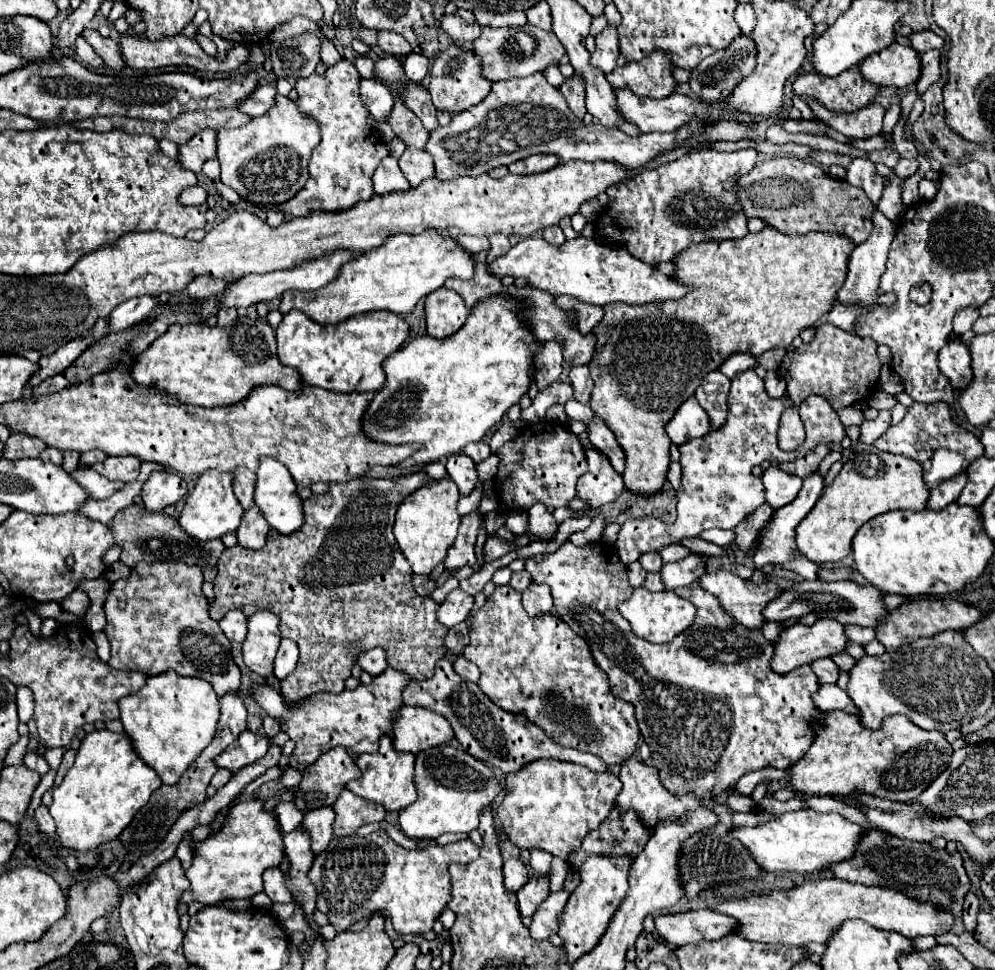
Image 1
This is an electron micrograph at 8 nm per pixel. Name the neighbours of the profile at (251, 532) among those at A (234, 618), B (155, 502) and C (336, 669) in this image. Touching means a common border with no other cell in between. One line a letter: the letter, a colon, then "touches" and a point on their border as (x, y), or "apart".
A: apart
B: apart
C: touches (255, 549)

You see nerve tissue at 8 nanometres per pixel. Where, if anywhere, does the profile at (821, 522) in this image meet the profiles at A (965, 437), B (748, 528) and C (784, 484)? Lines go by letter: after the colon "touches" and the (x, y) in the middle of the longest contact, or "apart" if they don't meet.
A: touches (897, 453)
B: apart
C: apart

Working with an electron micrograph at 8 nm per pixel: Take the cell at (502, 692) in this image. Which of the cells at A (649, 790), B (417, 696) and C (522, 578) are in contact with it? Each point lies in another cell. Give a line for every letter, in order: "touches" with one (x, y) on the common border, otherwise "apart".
A: touches (626, 758)
B: touches (539, 727)
C: touches (515, 590)

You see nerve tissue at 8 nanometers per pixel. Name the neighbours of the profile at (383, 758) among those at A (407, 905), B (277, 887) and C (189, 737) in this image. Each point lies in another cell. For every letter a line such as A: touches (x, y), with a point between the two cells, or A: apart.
A: apart
B: apart
C: apart

